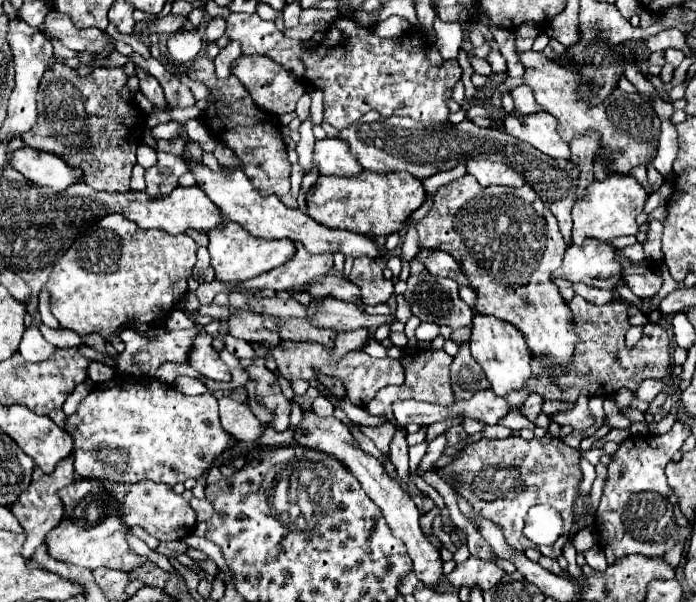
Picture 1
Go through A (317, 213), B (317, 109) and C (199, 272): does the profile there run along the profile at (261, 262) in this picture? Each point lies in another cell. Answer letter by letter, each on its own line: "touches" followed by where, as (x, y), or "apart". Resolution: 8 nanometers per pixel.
A: apart
B: apart
C: touches (209, 256)

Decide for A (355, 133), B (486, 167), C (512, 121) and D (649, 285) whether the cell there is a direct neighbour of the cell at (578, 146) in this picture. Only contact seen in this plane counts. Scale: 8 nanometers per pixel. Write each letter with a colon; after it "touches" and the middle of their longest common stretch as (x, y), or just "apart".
A: touches (578, 176)
B: apart
C: touches (569, 150)
D: apart

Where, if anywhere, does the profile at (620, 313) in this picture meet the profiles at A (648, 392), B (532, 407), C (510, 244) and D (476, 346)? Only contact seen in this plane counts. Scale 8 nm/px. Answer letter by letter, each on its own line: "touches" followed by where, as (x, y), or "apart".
A: touches (648, 378)
B: touches (532, 394)
C: touches (576, 333)
D: touches (527, 381)

